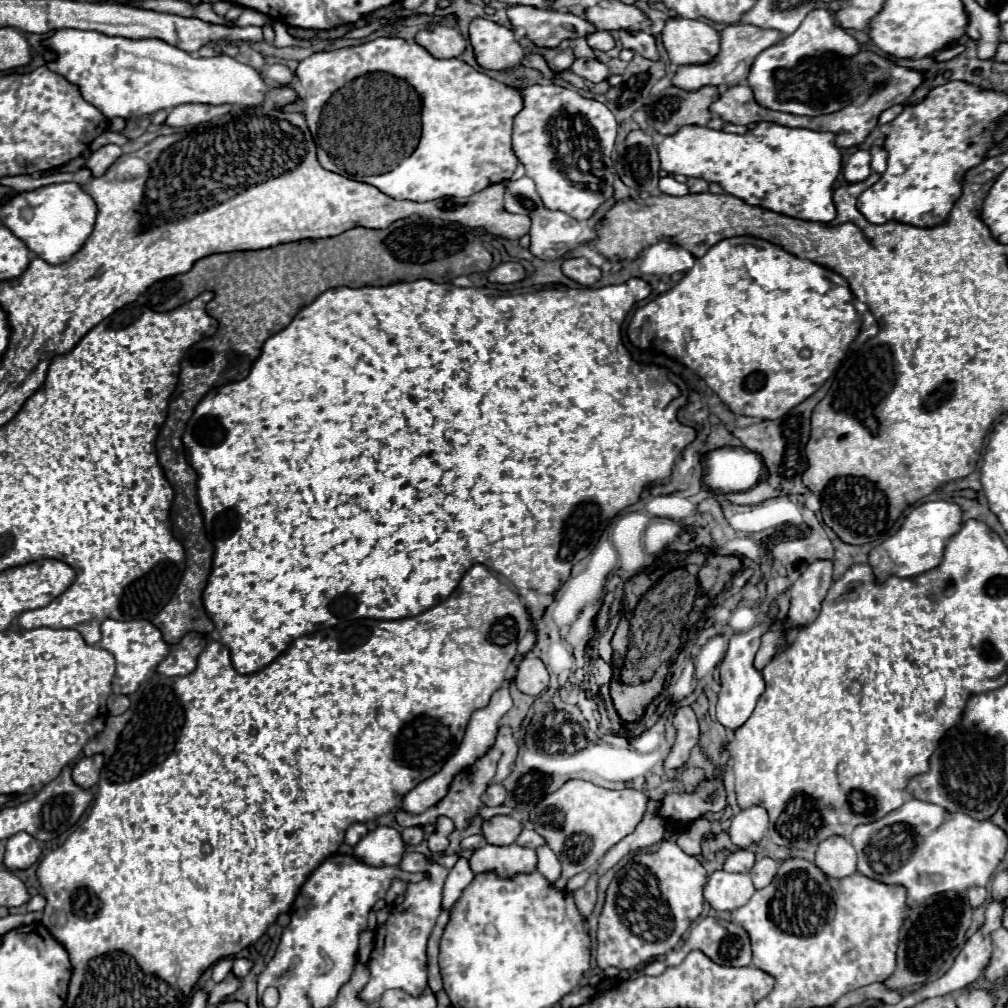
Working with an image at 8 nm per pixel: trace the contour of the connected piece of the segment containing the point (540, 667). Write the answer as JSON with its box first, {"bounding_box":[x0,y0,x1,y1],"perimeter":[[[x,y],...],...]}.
{"bounding_box":[514,657,550,697],"perimeter":[[[526,657],[518,665],[518,675],[516,675],[514,683],[522,693],[536,697],[548,687],[550,675],[548,675],[548,669],[544,667],[544,663],[538,657]]]}

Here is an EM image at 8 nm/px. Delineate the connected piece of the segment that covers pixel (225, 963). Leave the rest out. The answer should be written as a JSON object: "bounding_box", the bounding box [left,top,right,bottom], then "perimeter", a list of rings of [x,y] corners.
{"bounding_box":[212,958,233,983],"perimeter":[[[231,958],[221,959],[212,968],[212,980],[216,983],[224,980],[232,970],[233,961]]]}

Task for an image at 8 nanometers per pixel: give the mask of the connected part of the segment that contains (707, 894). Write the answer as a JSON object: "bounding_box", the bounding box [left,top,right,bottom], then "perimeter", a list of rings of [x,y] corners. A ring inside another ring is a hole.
{"bounding_box":[704,871,754,911],"perimeter":[[[714,871],[708,877],[704,887],[704,899],[716,911],[734,911],[746,905],[754,895],[754,885],[748,873],[728,873],[728,871]]]}

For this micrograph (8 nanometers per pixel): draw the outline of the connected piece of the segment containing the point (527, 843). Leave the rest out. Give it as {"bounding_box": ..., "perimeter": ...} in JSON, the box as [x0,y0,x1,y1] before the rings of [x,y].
{"bounding_box":[516,829,546,849],"perimeter":[[[524,829],[516,841],[518,845],[524,845],[524,847],[530,847],[530,849],[536,849],[540,845],[546,845],[546,839],[542,835],[538,835],[536,831],[532,829]]]}

